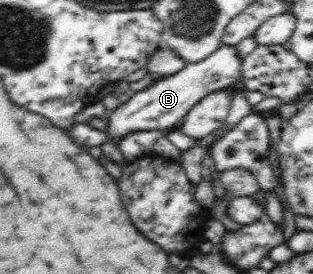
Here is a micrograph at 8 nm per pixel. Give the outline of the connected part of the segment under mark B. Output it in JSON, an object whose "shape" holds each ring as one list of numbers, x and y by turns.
{"shape":[[222,44,210,56,204,57,200,62,187,63,178,73,158,77,156,82,135,94,125,103,110,111,108,121,108,142,120,142,132,131,155,130,163,134,179,128,186,113,210,92,225,89,236,84,242,76,241,60,233,46]]}

